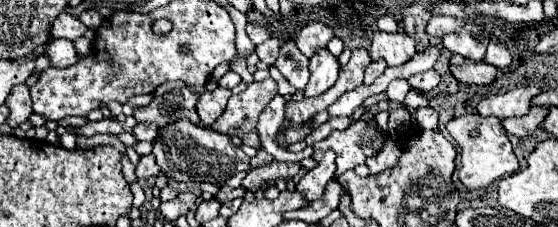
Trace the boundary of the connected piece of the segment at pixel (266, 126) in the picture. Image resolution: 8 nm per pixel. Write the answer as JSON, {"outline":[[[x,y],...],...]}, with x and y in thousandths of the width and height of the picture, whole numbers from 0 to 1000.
{"outline":[[[496,414],[478,458],[478,476],[468,493],[468,520],[461,529],[461,581],[468,608],[468,652],[478,661],[500,714],[536,714],[543,696],[543,678],[518,670],[514,652],[507,652],[496,626],[496,581],[500,581],[500,555],[507,546],[507,529],[511,529],[511,432]]]}

